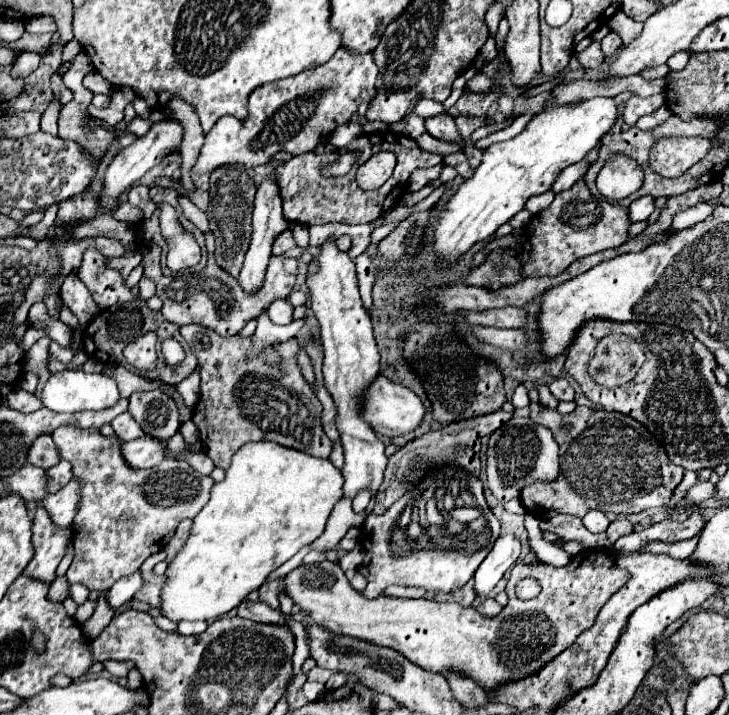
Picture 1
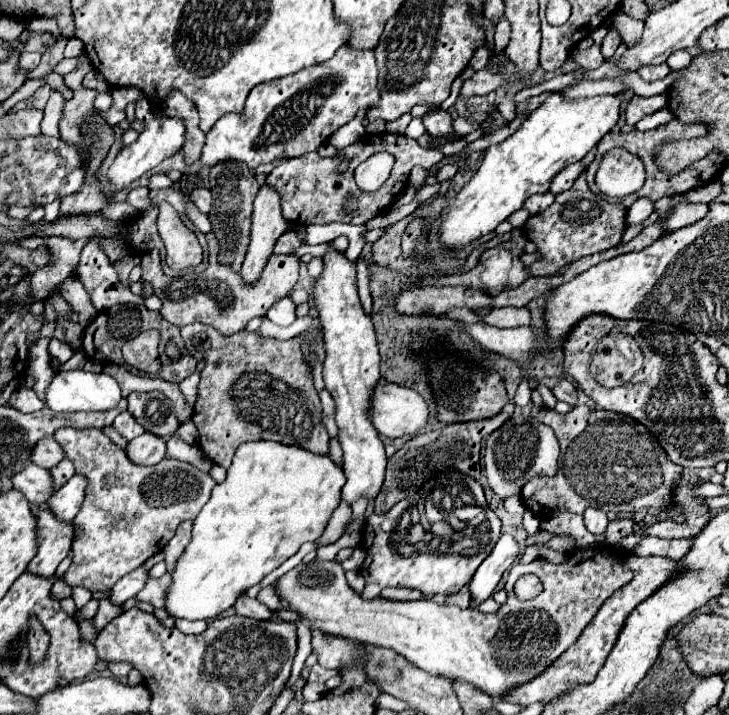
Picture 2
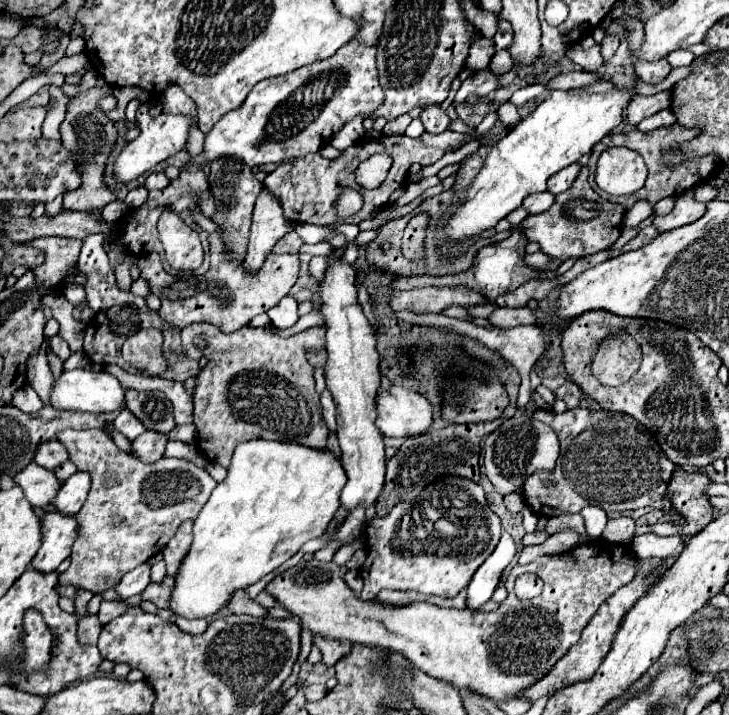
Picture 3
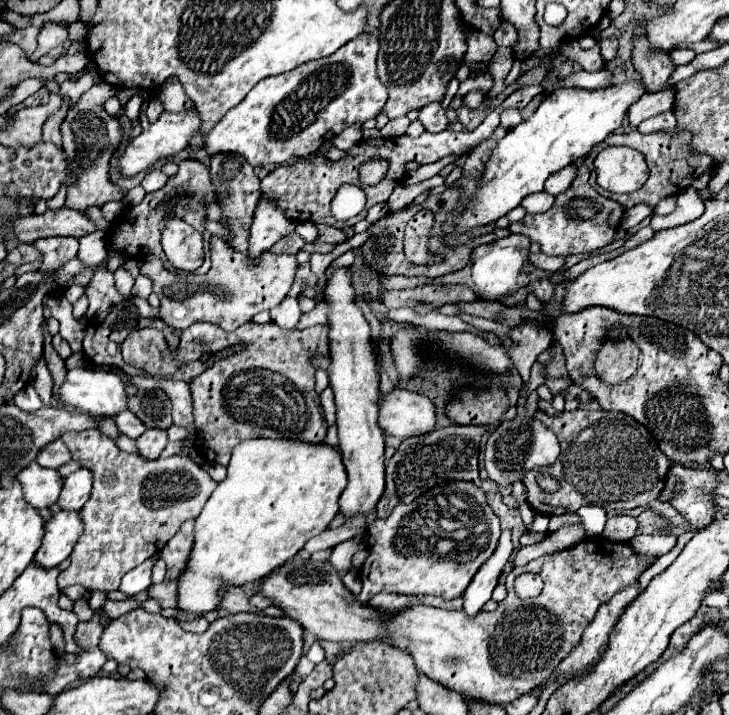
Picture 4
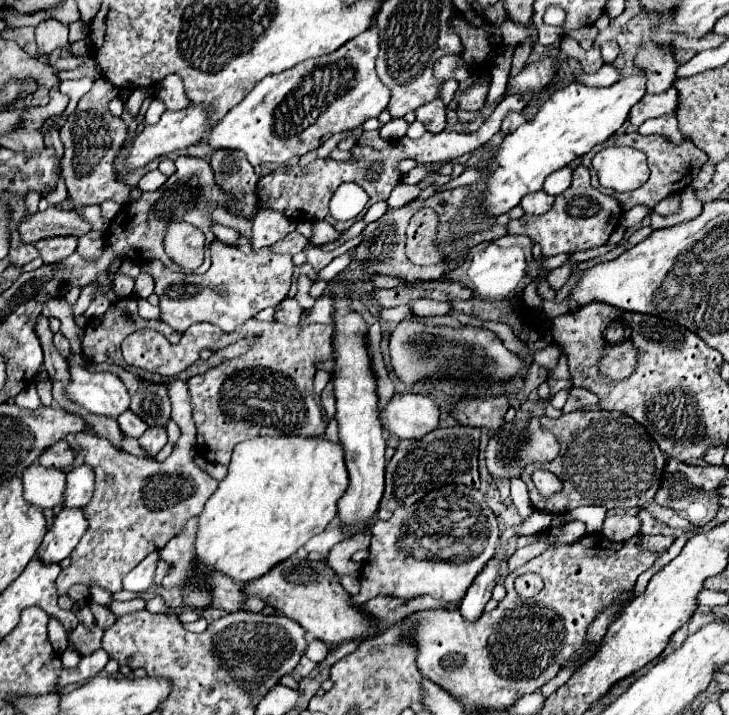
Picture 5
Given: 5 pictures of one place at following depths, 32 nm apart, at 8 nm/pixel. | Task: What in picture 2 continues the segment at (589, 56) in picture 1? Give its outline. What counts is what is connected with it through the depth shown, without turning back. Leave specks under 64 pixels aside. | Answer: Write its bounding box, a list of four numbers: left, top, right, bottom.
[572,44,604,70]

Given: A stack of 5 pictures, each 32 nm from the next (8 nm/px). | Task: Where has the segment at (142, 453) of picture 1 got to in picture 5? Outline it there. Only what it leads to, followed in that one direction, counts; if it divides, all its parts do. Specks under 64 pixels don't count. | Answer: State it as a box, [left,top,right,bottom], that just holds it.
[140,426,166,458]

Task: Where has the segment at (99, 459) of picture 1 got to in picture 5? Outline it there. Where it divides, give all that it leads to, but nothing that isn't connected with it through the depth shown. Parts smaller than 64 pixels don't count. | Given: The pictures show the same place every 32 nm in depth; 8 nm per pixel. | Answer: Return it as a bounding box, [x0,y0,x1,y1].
[56,380,218,596]

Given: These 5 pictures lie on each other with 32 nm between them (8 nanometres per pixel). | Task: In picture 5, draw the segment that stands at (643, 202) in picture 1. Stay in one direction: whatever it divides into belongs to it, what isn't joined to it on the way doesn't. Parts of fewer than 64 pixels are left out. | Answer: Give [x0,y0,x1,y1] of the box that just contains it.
[620,206,650,228]

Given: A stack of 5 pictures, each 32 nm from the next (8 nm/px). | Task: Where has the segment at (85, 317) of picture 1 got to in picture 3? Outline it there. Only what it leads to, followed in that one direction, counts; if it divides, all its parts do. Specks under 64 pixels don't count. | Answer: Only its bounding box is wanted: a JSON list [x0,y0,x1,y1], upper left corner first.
[64,284,86,304]

